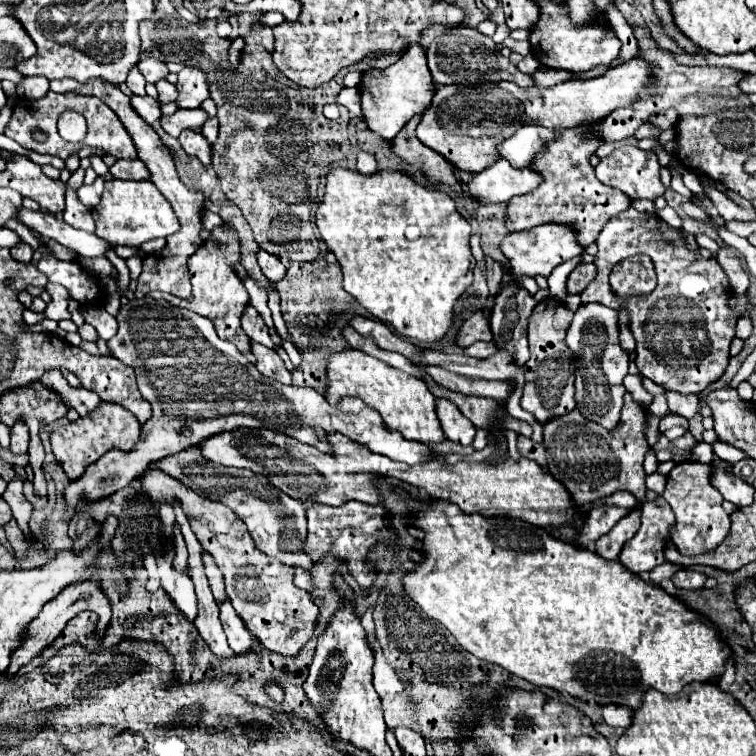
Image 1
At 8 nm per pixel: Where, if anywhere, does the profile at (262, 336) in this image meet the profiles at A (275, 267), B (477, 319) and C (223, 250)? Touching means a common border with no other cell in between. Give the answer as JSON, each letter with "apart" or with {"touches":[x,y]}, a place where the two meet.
{"A":"apart","B":"apart","C":{"touches":[241,323]}}

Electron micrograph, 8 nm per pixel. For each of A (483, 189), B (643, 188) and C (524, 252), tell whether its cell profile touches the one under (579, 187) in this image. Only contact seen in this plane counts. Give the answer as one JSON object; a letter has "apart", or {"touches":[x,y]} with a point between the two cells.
{"A":{"touches":[531,190]},"B":{"touches":[610,186]},"C":{"touches":[555,223]}}

